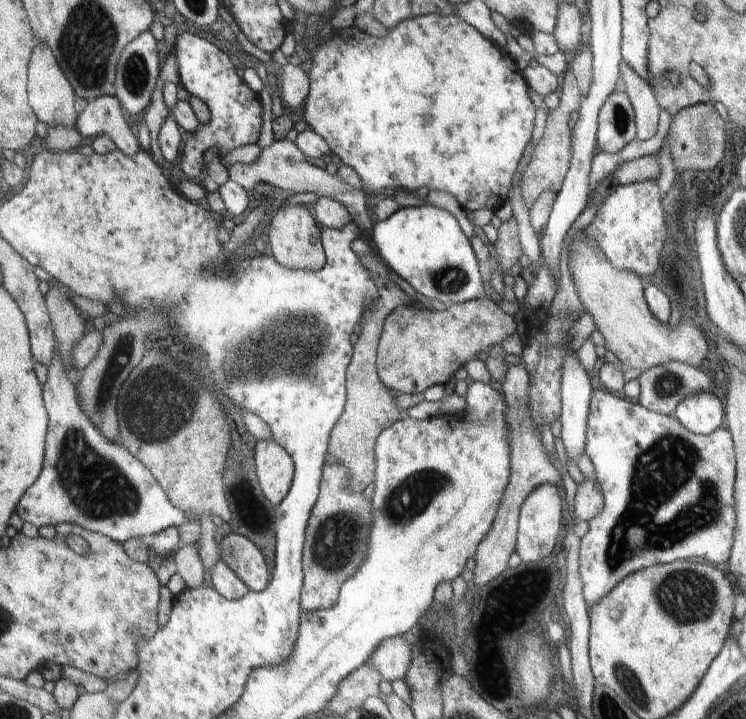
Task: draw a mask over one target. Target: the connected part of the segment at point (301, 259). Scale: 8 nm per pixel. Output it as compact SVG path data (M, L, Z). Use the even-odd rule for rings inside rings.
M286 203L275 212L270 228L270 245L274 256L292 270L308 269L319 271L326 267L328 256L324 250L325 242L322 242L322 230L308 210L308 205Z

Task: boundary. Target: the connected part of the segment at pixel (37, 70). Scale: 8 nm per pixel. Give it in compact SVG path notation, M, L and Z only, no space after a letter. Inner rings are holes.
M38 41L31 60L29 76L31 105L35 108L40 120L48 126L57 124L77 126L81 113L77 109L77 90L60 66L60 61L56 58L54 51L44 42Z

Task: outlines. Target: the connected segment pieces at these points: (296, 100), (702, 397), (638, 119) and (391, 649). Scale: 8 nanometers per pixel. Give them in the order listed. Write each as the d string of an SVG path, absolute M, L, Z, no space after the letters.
M290 63L284 66L285 73L282 76L282 95L292 108L300 108L307 103L311 95L311 76L302 68Z
M700 391L681 400L673 417L689 431L707 435L724 426L725 408L717 393Z
M622 59L619 64L621 82L625 95L635 112L635 131L637 138L648 140L658 132L658 118L661 108L650 84L632 70Z
M401 636L388 638L366 665L378 668L391 683L405 679L413 663L413 646Z

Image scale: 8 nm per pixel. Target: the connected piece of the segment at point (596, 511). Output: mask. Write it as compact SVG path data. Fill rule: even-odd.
M584 478L581 483L577 483L574 501L575 511L572 516L579 521L590 522L603 511L604 503L600 485L595 480Z

